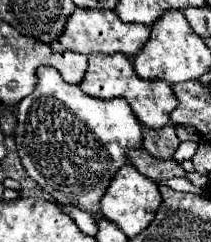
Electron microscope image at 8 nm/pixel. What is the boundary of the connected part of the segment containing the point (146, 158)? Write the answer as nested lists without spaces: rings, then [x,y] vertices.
[[[139,148],[137,152],[131,152],[131,160],[135,164],[135,168],[147,176],[149,180],[161,184],[169,178],[175,178],[175,176],[181,176],[181,178],[187,178],[187,172],[181,168],[179,162],[175,160],[157,160],[157,158],[151,158],[143,148]]]

